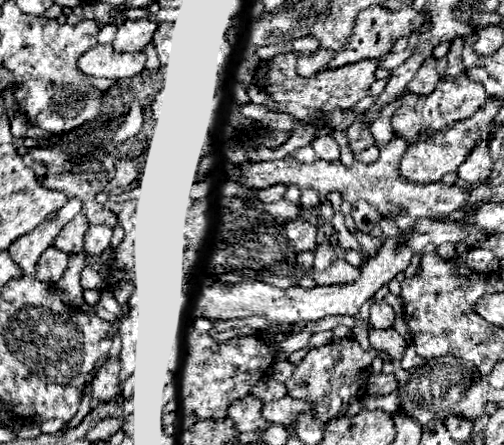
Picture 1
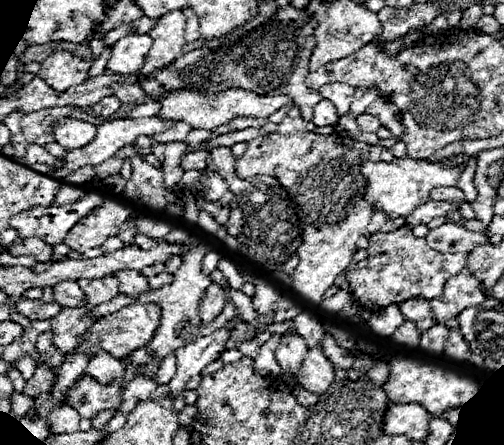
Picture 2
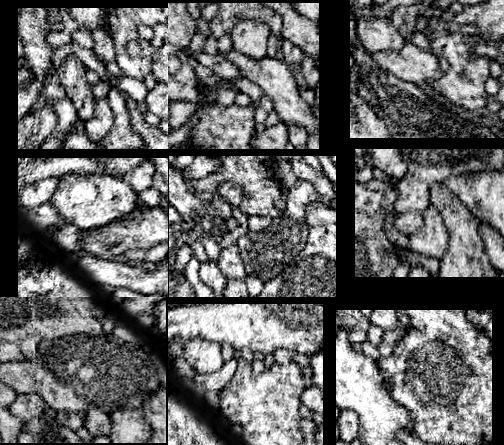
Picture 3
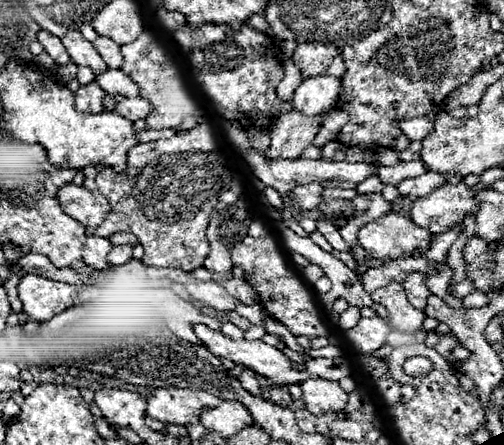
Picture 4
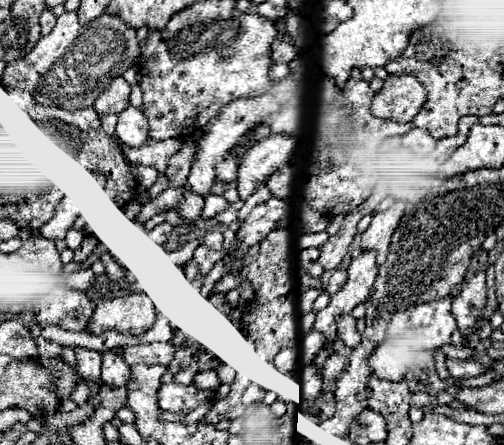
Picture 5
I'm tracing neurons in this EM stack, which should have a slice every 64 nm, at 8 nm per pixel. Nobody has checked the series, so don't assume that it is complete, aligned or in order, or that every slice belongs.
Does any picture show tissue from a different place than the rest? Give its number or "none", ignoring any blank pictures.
none

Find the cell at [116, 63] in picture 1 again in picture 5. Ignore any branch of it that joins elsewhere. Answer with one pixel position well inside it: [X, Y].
[425, 326]

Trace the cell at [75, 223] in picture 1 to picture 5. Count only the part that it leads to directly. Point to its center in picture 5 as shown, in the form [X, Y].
[417, 139]

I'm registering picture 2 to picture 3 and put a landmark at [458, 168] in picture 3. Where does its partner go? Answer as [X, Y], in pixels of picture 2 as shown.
[308, 51]

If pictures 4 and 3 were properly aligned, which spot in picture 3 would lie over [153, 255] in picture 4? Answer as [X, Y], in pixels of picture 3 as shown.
[380, 208]

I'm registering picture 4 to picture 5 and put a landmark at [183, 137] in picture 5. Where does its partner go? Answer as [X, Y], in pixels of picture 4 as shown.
[265, 130]

